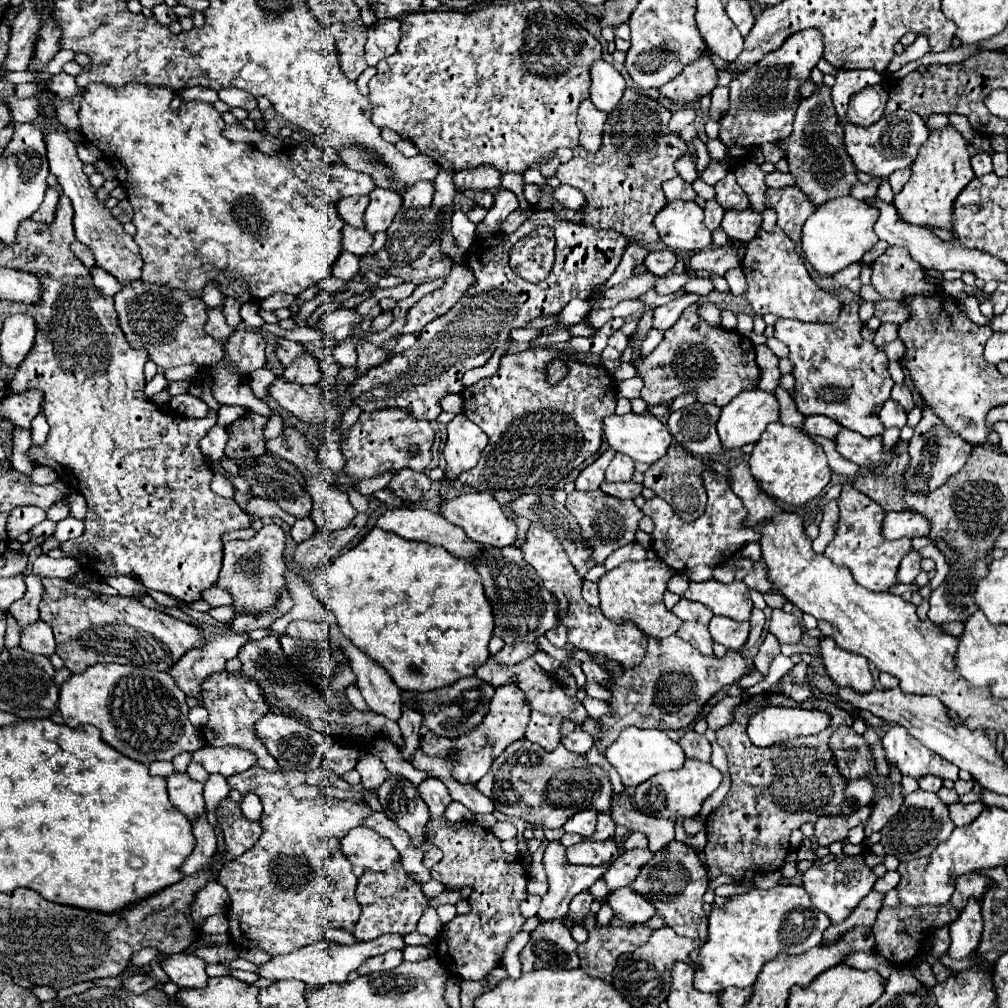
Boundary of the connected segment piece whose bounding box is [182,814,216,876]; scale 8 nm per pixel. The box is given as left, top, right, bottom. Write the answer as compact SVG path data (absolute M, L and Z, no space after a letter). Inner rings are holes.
M206 814L198 816L198 820L192 822L192 828L194 828L194 836L196 836L196 848L192 850L192 854L188 856L188 860L182 866L184 876L192 876L194 872L202 870L210 862L212 854L216 852L216 832L210 826Z

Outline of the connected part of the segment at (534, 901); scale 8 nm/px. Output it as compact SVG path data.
M527 896L526 900L522 900L522 906L520 906L520 912L524 918L530 918L530 916L536 916L541 904L540 896Z

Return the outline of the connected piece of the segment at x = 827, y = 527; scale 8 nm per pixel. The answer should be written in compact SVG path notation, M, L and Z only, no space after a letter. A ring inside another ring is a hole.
M831 501L824 506L824 512L822 512L822 522L820 522L820 534L818 538L814 540L814 552L824 552L830 538L834 538L836 534L837 522L839 519L839 508L837 501Z

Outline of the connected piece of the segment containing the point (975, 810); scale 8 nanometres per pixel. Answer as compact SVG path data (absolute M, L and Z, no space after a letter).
M954 802L948 808L950 808L950 820L956 826L966 826L966 824L970 824L970 820L974 820L974 816L978 816L982 812L984 804L982 802L972 802L972 804Z

